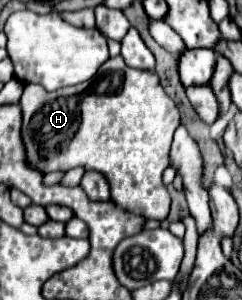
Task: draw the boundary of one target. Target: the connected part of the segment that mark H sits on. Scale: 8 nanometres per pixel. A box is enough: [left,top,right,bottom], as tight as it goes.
[20,56,180,222]

